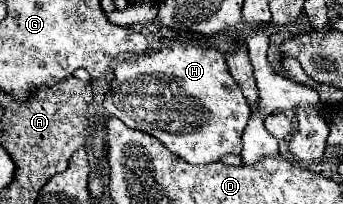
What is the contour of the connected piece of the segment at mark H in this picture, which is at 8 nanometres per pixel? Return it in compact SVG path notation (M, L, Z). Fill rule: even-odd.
M171 44L151 54L131 56L113 66L113 80L103 100L109 116L119 118L127 128L155 136L167 150L189 164L209 164L221 160L225 154L241 154L241 136L251 116L251 108L229 74L225 56L215 48L201 48L193 44Z

